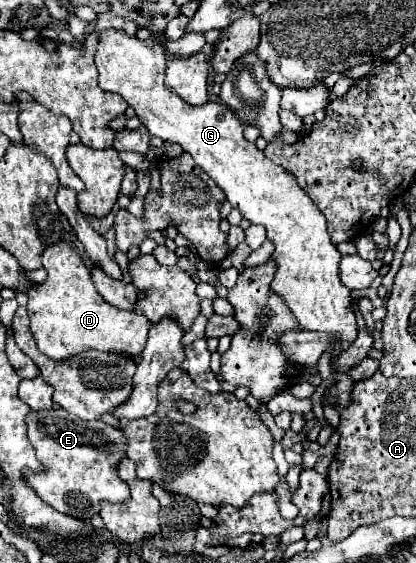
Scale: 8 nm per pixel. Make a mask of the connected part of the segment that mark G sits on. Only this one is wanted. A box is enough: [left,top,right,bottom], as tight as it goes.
[95,30,357,412]

